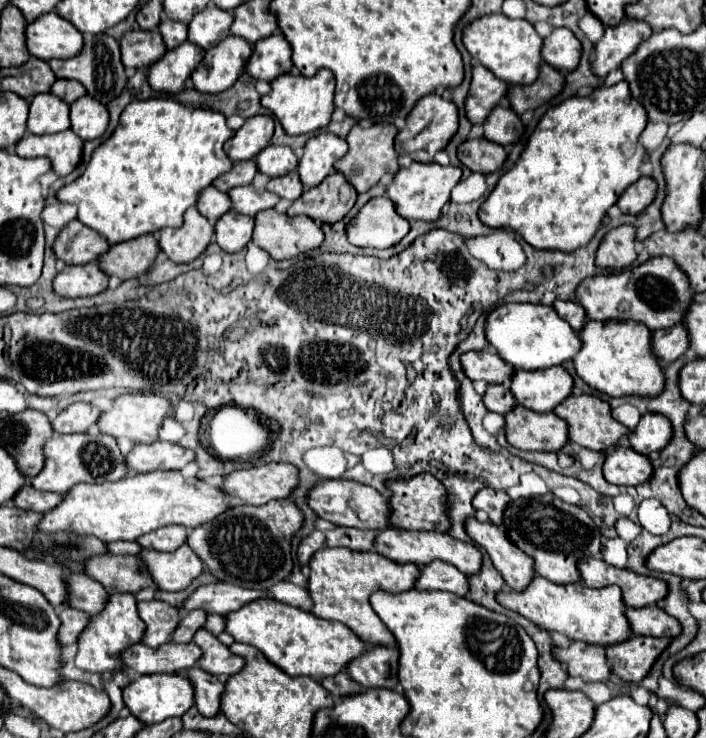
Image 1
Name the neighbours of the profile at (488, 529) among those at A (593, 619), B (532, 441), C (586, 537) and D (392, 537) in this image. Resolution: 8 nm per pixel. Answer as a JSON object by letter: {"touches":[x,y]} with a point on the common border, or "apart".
{"A":{"touches":[520,589]},"B":"apart","C":{"touches":[518,547]},"D":{"touches":[476,544]}}

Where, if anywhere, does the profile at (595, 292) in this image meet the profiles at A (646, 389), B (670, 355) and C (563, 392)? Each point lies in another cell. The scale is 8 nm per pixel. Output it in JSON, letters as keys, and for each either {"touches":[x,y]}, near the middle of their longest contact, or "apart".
{"A":{"touches":[623,319]},"B":{"touches":[668,327]},"C":"apart"}

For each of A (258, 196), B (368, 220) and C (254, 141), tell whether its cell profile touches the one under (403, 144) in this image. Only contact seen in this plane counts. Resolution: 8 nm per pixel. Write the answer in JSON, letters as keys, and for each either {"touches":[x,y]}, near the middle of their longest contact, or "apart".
{"A":"apart","B":"apart","C":"apart"}

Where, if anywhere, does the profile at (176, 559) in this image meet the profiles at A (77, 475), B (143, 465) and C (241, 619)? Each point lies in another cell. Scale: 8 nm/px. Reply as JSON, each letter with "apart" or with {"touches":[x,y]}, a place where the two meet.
{"A":"apart","B":"apart","C":"apart"}

